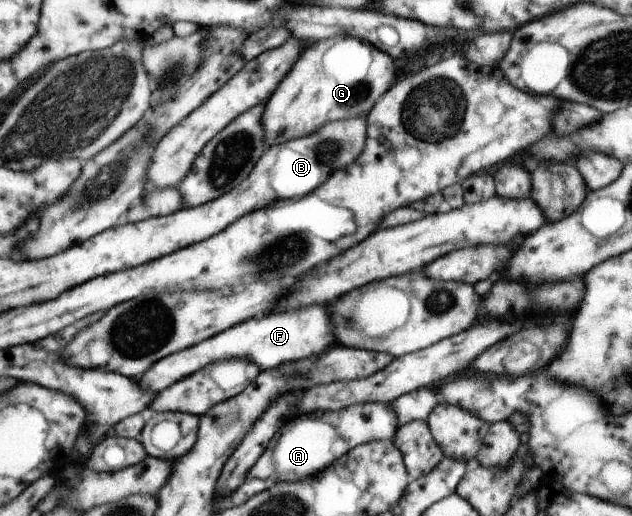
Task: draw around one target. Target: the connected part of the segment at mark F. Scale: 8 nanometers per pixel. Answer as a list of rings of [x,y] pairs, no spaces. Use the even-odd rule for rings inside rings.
[[[321,305],[307,307],[307,309],[301,309],[301,311],[275,313],[275,315],[267,315],[267,317],[265,315],[267,314],[248,319],[228,328],[227,331],[222,331],[221,335],[214,335],[196,346],[160,359],[145,374],[141,383],[148,390],[159,393],[175,382],[187,378],[188,375],[203,370],[210,363],[229,358],[257,359],[254,362],[260,367],[260,371],[268,370],[285,363],[285,361],[299,361],[299,359],[305,359],[305,357],[319,355],[319,353],[329,349],[327,347],[329,343],[335,341],[333,331],[327,325],[325,311],[323,311]]]

